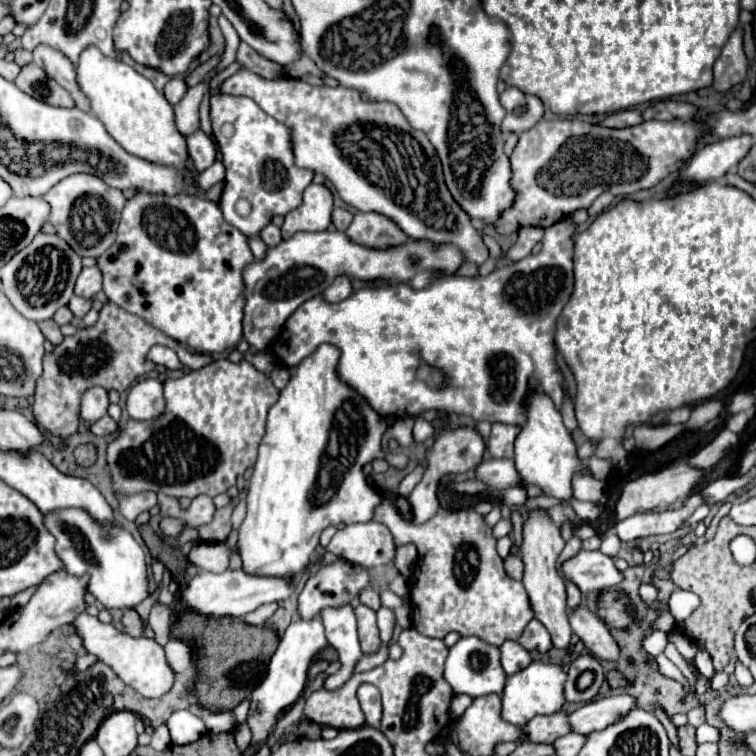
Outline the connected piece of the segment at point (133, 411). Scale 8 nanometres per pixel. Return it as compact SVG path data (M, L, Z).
M147 378L135 384L127 396L127 412L133 420L153 420L165 412L163 384Z

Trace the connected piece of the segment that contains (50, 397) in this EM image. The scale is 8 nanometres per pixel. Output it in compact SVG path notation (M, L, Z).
M113 302L103 304L95 326L79 328L73 336L65 336L63 342L57 344L51 352L45 352L43 374L35 384L33 414L37 424L59 438L69 438L71 434L75 434L75 422L79 420L79 402L83 392L93 386L101 386L107 392L127 390L139 376L145 374L145 356L155 344L163 344L175 350L179 362L191 370L197 370L211 362L209 356L193 354L183 344L165 336L159 328L151 326L141 316L129 314Z

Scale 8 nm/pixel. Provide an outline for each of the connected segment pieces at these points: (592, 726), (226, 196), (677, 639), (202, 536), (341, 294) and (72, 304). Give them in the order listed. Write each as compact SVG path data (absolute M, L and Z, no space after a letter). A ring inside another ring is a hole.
M629 694L607 696L601 700L593 700L585 704L583 708L571 712L569 722L573 732L591 734L595 730L605 730L607 726L619 722L623 716L627 716L635 708L637 708L637 700Z
M219 92L211 96L209 104L213 136L219 144L221 162L227 172L219 208L225 222L239 228L245 236L259 236L261 228L267 226L273 216L285 216L289 210L295 210L301 204L301 194L311 184L313 172L295 166L289 128L277 122L273 116L265 114L251 98ZM225 124L233 126L233 132L229 136L223 136L221 128ZM241 198L251 204L251 212L247 216L239 216L235 210L235 204Z
M671 630L667 633L668 640L675 644L677 650L686 659L695 660L695 655L698 651L697 645L682 635L677 630Z
M233 498L227 506L217 508L215 518L197 528L197 542L205 542L205 544L213 544L213 542L225 542L229 532L231 532L231 512L237 506L237 498Z
M341 274L341 276L335 278L335 282L333 282L323 294L325 294L325 300L327 300L327 302L341 302L341 300L345 300L351 292L353 292L353 288L351 288L351 278L345 276L345 274Z
M73 296L73 298L69 300L67 308L73 312L73 316L75 316L77 320L81 320L81 318L89 312L89 308L91 308L91 300L87 300L87 298L79 298L79 296Z

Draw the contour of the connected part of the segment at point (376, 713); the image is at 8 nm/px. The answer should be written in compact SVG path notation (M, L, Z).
M361 684L357 690L357 698L361 704L361 710L365 714L365 720L369 726L379 728L381 722L381 694L373 684Z

